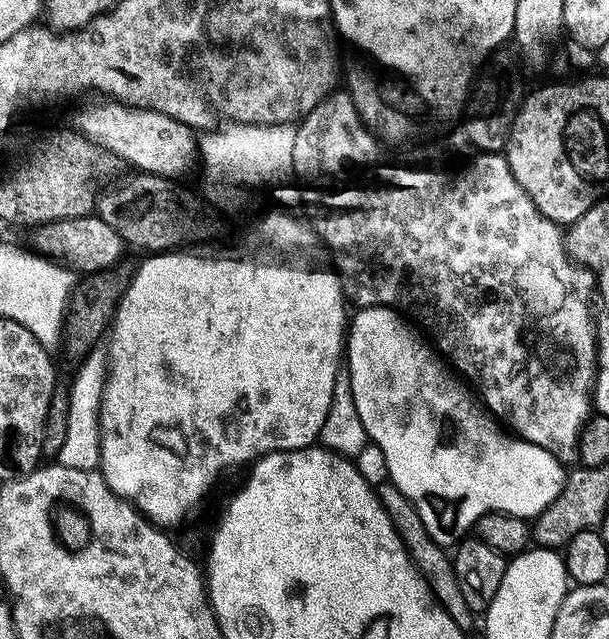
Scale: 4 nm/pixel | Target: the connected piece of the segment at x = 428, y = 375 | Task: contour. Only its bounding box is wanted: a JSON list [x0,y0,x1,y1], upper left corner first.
[347,307,567,546]

